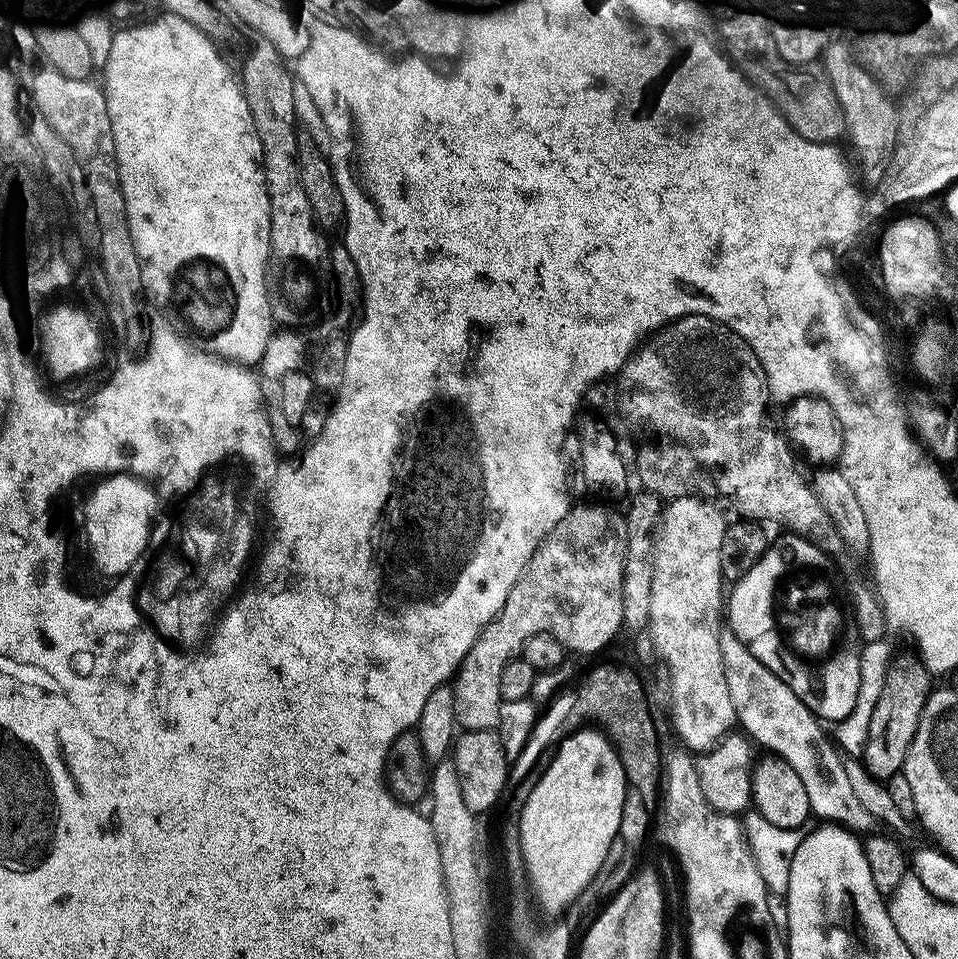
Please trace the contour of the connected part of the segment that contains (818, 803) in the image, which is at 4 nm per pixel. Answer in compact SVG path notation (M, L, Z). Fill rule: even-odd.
M730 630L720 633L722 666L726 670L726 686L730 686L730 698L734 698L734 710L739 727L749 740L765 748L765 753L780 757L802 778L806 795L810 797L813 817L820 822L839 826L857 834L871 833L878 822L854 798L848 769L837 745L824 737L825 725L806 705L780 681Z

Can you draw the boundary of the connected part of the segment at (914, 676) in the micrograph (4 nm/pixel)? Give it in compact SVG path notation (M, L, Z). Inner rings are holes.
M895 657L891 661L862 753L862 762L873 779L887 782L905 769L910 748L924 722L924 708L932 693L932 683L931 673L917 657Z

